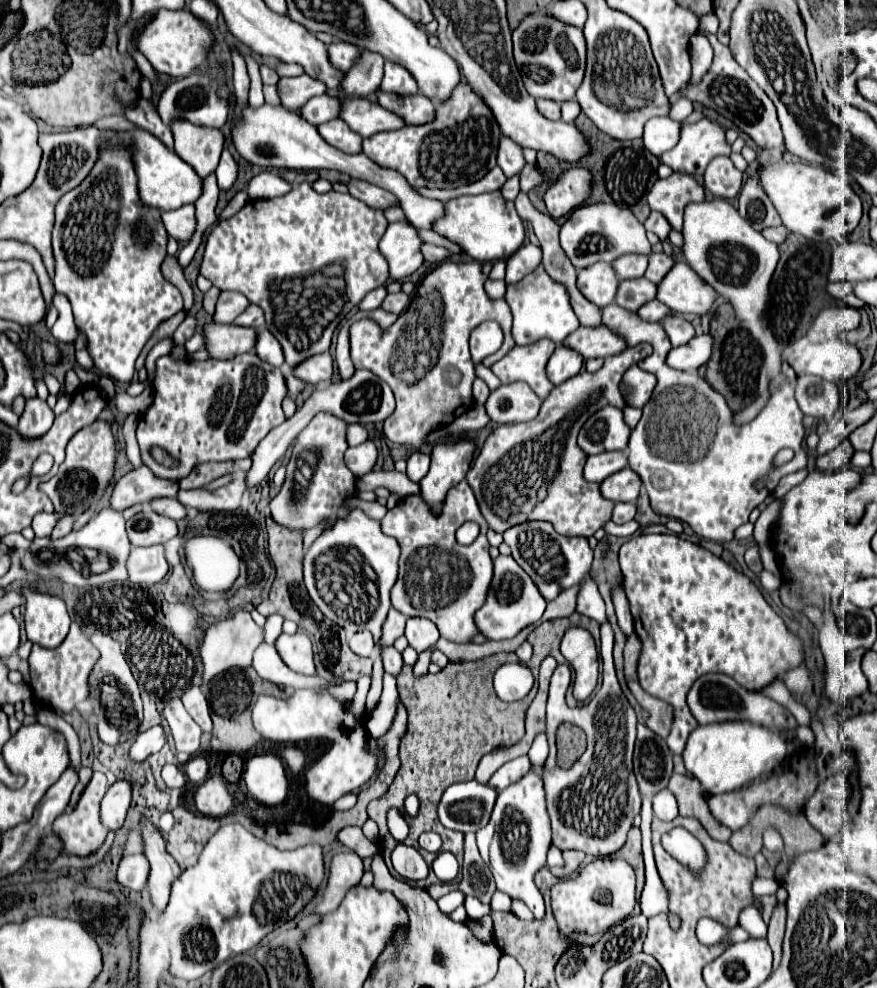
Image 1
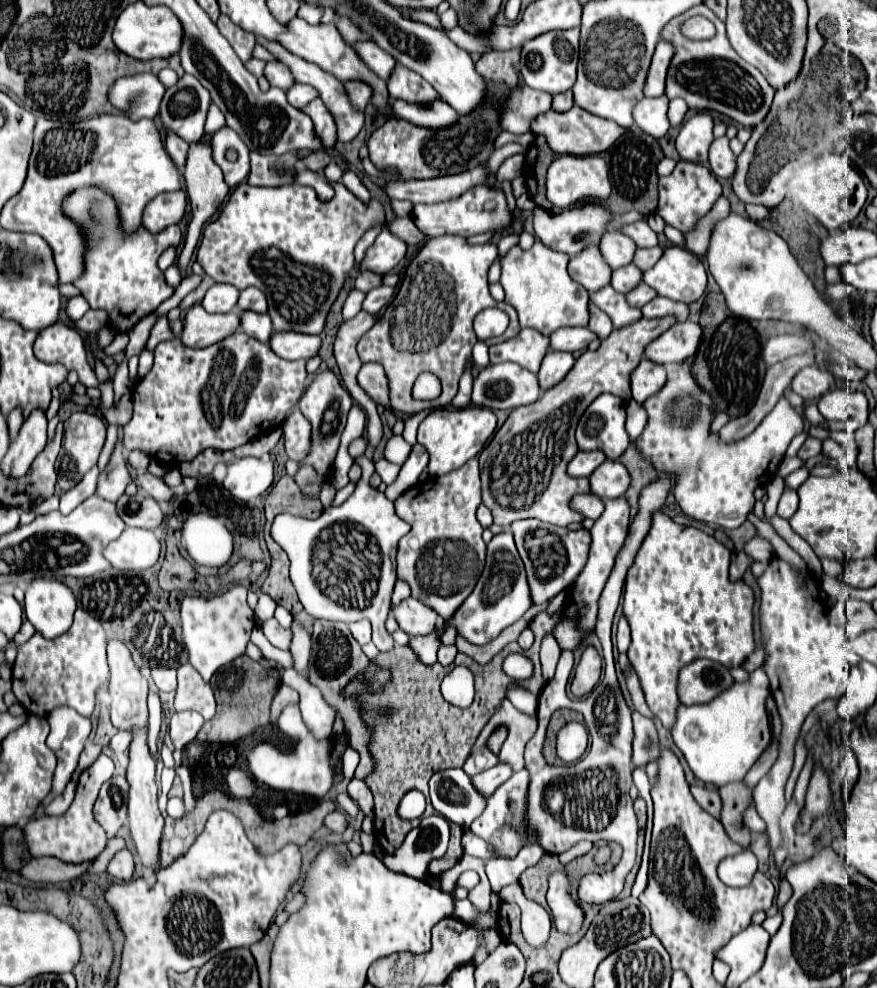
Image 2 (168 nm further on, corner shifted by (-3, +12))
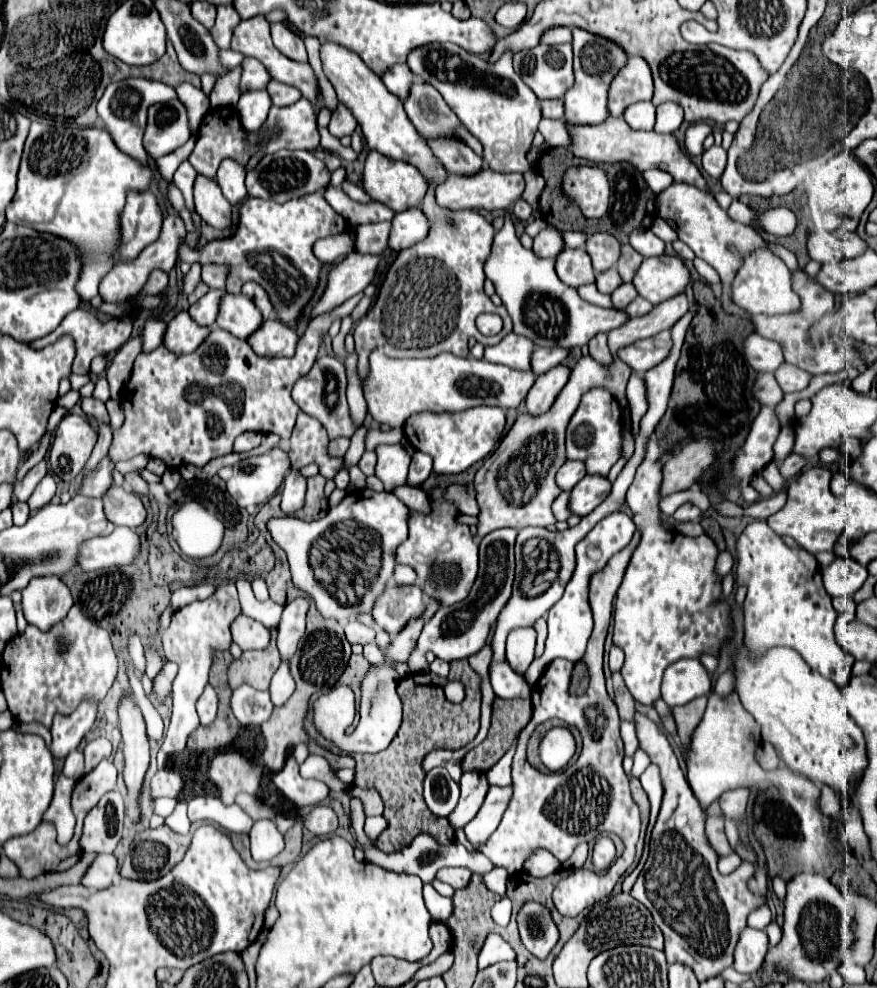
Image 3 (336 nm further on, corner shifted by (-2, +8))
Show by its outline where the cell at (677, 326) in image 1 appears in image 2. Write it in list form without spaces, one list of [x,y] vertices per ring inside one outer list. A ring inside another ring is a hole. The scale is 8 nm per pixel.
[[[654,297],[640,311],[642,311],[642,317],[648,317],[648,319],[676,315],[678,321],[686,321],[686,317],[688,317],[688,305],[686,303],[674,303],[672,299],[662,299],[662,297]]]

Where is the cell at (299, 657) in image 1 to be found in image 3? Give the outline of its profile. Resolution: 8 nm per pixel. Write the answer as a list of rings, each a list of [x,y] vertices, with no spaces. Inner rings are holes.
[[[239,615],[231,625],[233,641],[243,649],[267,649],[271,643],[271,633],[259,621]]]

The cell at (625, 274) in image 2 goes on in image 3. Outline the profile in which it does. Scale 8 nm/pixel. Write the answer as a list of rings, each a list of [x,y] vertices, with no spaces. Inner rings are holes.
[[[609,269],[609,271],[599,273],[599,275],[597,275],[597,281],[595,281],[597,289],[603,291],[603,293],[613,293],[621,283],[623,283],[623,279],[619,277],[617,269]]]

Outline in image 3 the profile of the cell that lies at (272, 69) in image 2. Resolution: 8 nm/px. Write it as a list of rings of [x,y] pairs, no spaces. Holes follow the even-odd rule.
[[[249,57],[243,61],[243,77],[241,77],[241,89],[243,91],[265,89],[269,85],[269,81],[271,81],[271,75],[259,59]]]

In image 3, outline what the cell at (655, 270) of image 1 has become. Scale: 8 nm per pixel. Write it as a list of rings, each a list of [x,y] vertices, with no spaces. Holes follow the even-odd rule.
[[[623,245],[621,247],[621,259],[619,259],[619,263],[617,263],[617,271],[619,271],[619,275],[621,275],[621,279],[625,281],[625,283],[631,283],[633,281],[633,277],[635,277],[635,273],[637,273],[637,269],[639,269],[639,265],[643,263],[643,255],[639,255],[631,245]]]

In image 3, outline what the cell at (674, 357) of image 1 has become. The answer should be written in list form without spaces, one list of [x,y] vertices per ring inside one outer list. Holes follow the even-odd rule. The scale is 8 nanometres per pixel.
[[[663,331],[651,339],[635,341],[633,345],[619,351],[619,357],[627,361],[627,365],[631,365],[633,371],[639,371],[639,375],[643,375],[655,365],[659,365],[663,359],[667,359],[671,347],[673,347],[671,331]]]

